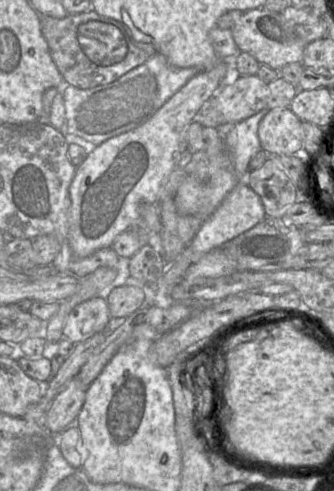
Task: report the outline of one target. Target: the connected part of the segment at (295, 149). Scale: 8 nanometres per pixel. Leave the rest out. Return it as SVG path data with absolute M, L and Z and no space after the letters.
M289 107L270 109L259 123L258 138L270 154L303 154L303 124Z

